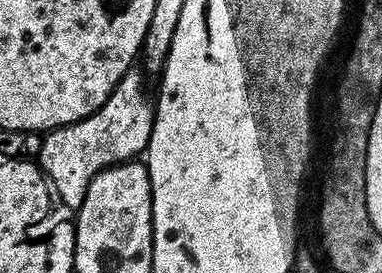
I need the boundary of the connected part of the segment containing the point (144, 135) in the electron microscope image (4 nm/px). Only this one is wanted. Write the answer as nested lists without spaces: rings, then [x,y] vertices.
[[[142,69],[127,70],[97,112],[71,126],[59,126],[42,135],[37,165],[47,175],[47,181],[62,205],[78,208],[81,200],[85,200],[89,180],[93,180],[97,172],[138,159],[146,151],[155,123],[153,98],[147,95],[146,80]]]

